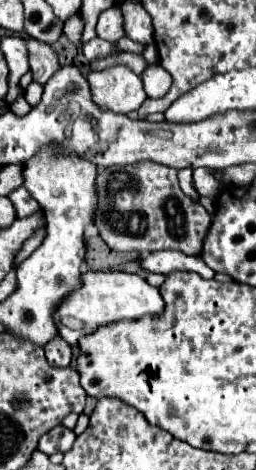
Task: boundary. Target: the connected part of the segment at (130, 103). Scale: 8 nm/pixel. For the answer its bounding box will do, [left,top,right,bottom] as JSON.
[86,64,148,114]

